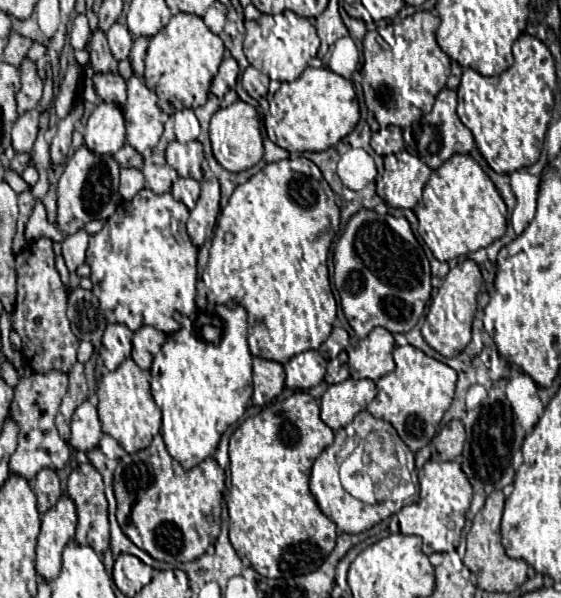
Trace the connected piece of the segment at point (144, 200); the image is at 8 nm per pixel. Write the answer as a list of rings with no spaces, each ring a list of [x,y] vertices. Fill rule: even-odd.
[[[140,190],[130,202],[122,202],[116,212],[104,222],[104,228],[90,236],[86,252],[86,264],[90,266],[92,292],[100,300],[100,308],[108,322],[118,322],[130,330],[138,330],[140,324],[154,326],[166,334],[176,332],[180,324],[172,318],[174,312],[188,316],[196,310],[196,254],[192,238],[186,232],[188,208],[174,200],[172,194],[154,194],[152,190]]]

